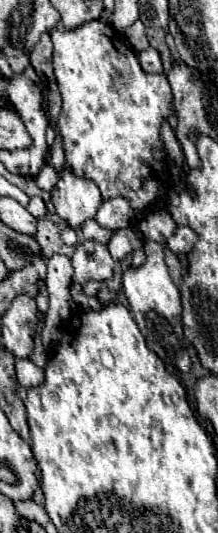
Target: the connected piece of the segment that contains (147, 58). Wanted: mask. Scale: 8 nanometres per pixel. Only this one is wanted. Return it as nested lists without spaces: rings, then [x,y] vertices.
[[[149,46],[147,50],[143,50],[143,52],[139,54],[139,58],[141,58],[141,66],[145,66],[145,72],[153,72],[153,74],[163,72],[161,54],[159,54],[155,48]]]

